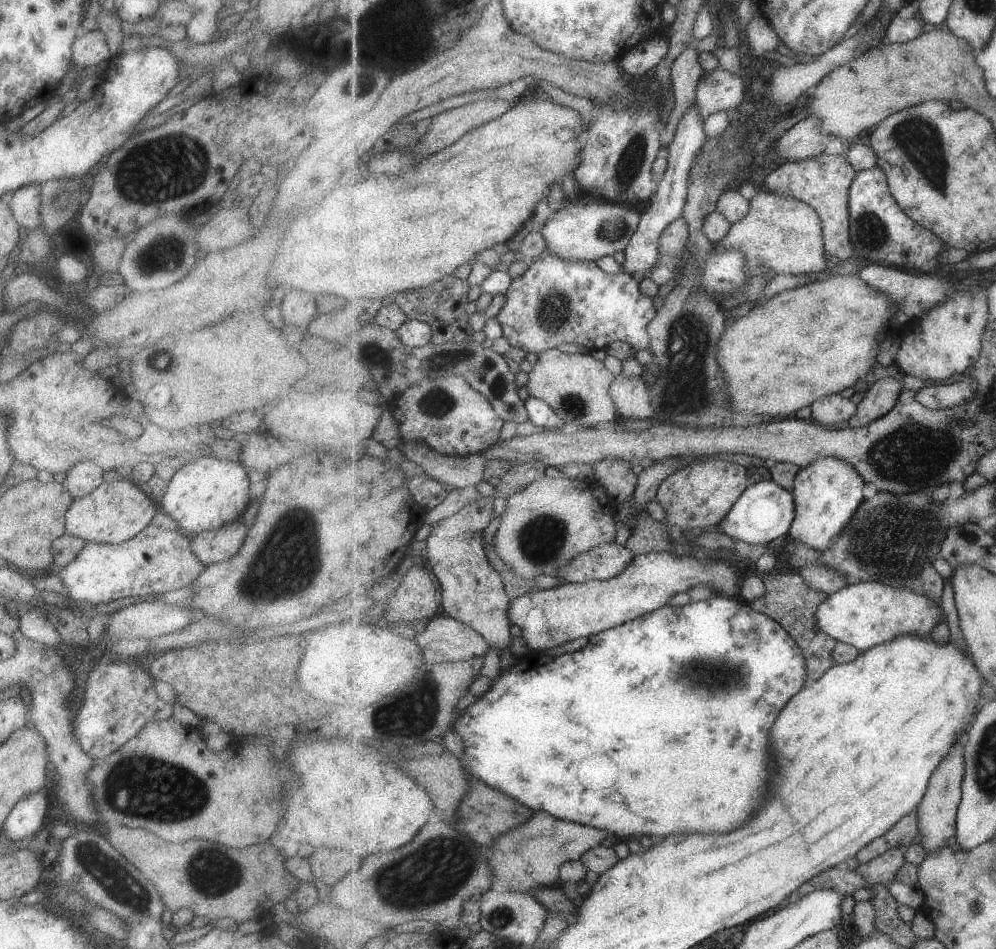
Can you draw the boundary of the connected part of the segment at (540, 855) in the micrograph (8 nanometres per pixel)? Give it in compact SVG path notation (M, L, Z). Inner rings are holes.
M544 810L535 811L527 824L501 834L488 850L489 864L493 868L491 889L531 894L533 890L558 888L563 883L560 874L561 866L565 862L579 861L583 854L599 846L605 838L607 838L607 830L563 820Z

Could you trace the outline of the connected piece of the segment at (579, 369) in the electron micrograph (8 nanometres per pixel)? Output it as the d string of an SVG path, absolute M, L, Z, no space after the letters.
M549 349L538 355L528 373L525 385L530 396L545 400L567 423L569 429L587 429L610 425L619 418L617 405L611 394L615 375L605 368L602 356L595 353L566 353Z

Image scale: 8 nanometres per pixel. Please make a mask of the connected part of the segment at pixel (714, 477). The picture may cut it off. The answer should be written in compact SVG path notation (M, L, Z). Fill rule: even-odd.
M721 458L711 459L696 464L685 464L679 472L666 478L655 501L664 509L665 522L675 524L685 531L709 531L721 524L751 484L748 468L737 464L736 460L729 462Z

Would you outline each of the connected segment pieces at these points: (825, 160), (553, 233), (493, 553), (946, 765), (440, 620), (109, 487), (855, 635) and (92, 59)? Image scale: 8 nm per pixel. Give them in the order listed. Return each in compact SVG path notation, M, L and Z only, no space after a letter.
M845 153L839 155L818 154L810 159L779 163L779 166L764 180L767 190L807 202L814 208L824 226L825 250L828 256L836 256L841 261L853 257L850 222L850 190L858 172L853 168Z
M573 202L553 212L547 218L541 234L547 242L547 253L561 256L565 260L587 260L596 262L606 256L615 256L629 246L631 236L637 232L641 220L641 209L631 205L594 202L589 206L575 206Z
M501 515L495 517L493 522L487 526L483 540L491 566L494 566L501 573L509 598L515 600L515 598L519 598L519 596L523 596L523 594L527 594L527 592L535 592L543 588L543 579L525 580L521 574L515 574L515 572L511 570L511 566L505 564L503 558L499 558L494 540L495 536L497 536L497 530L501 528L501 517Z
M969 728L965 730L965 733L961 734L961 738L953 744L953 748L949 750L949 754L943 758L943 762L939 766L937 766L937 770L933 773L932 780L929 783L927 793L925 794L925 798L920 802L918 806L919 809L919 839L917 842L920 846L928 853L933 852L933 850L937 850L937 848L945 848L947 847L947 839L951 838L951 836L956 836L957 834L957 814L962 802L962 786L963 786L963 778L965 778L965 770L967 770L967 766L965 766L965 744L967 740L967 732Z
M449 615L434 616L425 630L414 638L427 662L455 662L471 658L487 658L490 642L471 626Z
M120 478L117 481L102 481L89 494L72 499L64 514L64 529L69 536L85 543L119 544L151 524L155 514L155 506L140 487L130 478Z
M878 582L845 585L845 588L829 595L827 600L820 604L816 615L818 625L825 633L839 643L850 644L862 651L905 634L929 638L933 628L945 620L941 602L931 600L929 596L913 592L909 588L895 590Z
M99 30L80 32L71 44L71 54L72 64L83 68L110 58L107 41Z

